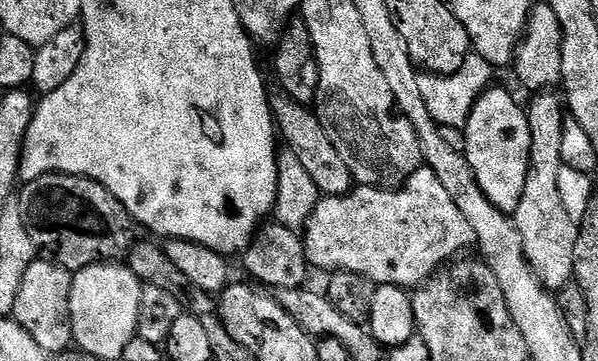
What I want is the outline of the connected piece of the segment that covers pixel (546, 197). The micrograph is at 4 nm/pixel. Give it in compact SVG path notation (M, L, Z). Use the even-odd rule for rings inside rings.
M538 92L528 102L528 117L532 132L530 149L530 167L528 180L524 180L524 196L518 198L518 207L514 209L513 219L524 244L526 259L534 269L534 275L546 285L547 290L557 292L571 285L574 276L574 253L580 229L579 223L568 216L560 198L559 173L563 166L561 148L568 123L568 114L564 102L557 93Z

